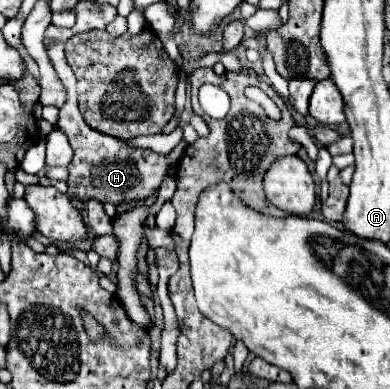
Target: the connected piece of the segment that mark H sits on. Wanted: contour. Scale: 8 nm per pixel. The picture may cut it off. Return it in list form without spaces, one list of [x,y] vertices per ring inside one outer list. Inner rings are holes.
[[[48,26],[46,28],[46,34],[44,34],[44,46],[46,46],[46,52],[58,72],[58,78],[62,80],[64,84],[64,90],[66,90],[66,102],[64,106],[60,108],[60,116],[58,116],[58,128],[68,136],[72,148],[74,148],[74,158],[68,166],[68,172],[70,172],[70,178],[68,178],[68,194],[86,202],[90,198],[96,198],[100,202],[110,202],[114,206],[120,206],[120,204],[132,204],[132,202],[144,202],[146,198],[150,198],[160,182],[164,180],[166,176],[166,170],[168,166],[174,162],[174,160],[180,160],[184,148],[186,148],[186,142],[182,140],[170,156],[160,156],[152,150],[142,150],[142,148],[132,148],[128,142],[124,140],[118,140],[114,136],[108,136],[108,134],[102,134],[94,128],[90,128],[80,110],[78,110],[78,92],[76,92],[76,76],[72,72],[72,68],[68,66],[66,58],[64,58],[64,44],[68,38],[72,38],[74,32],[68,30],[68,28],[58,28],[58,26]]]

